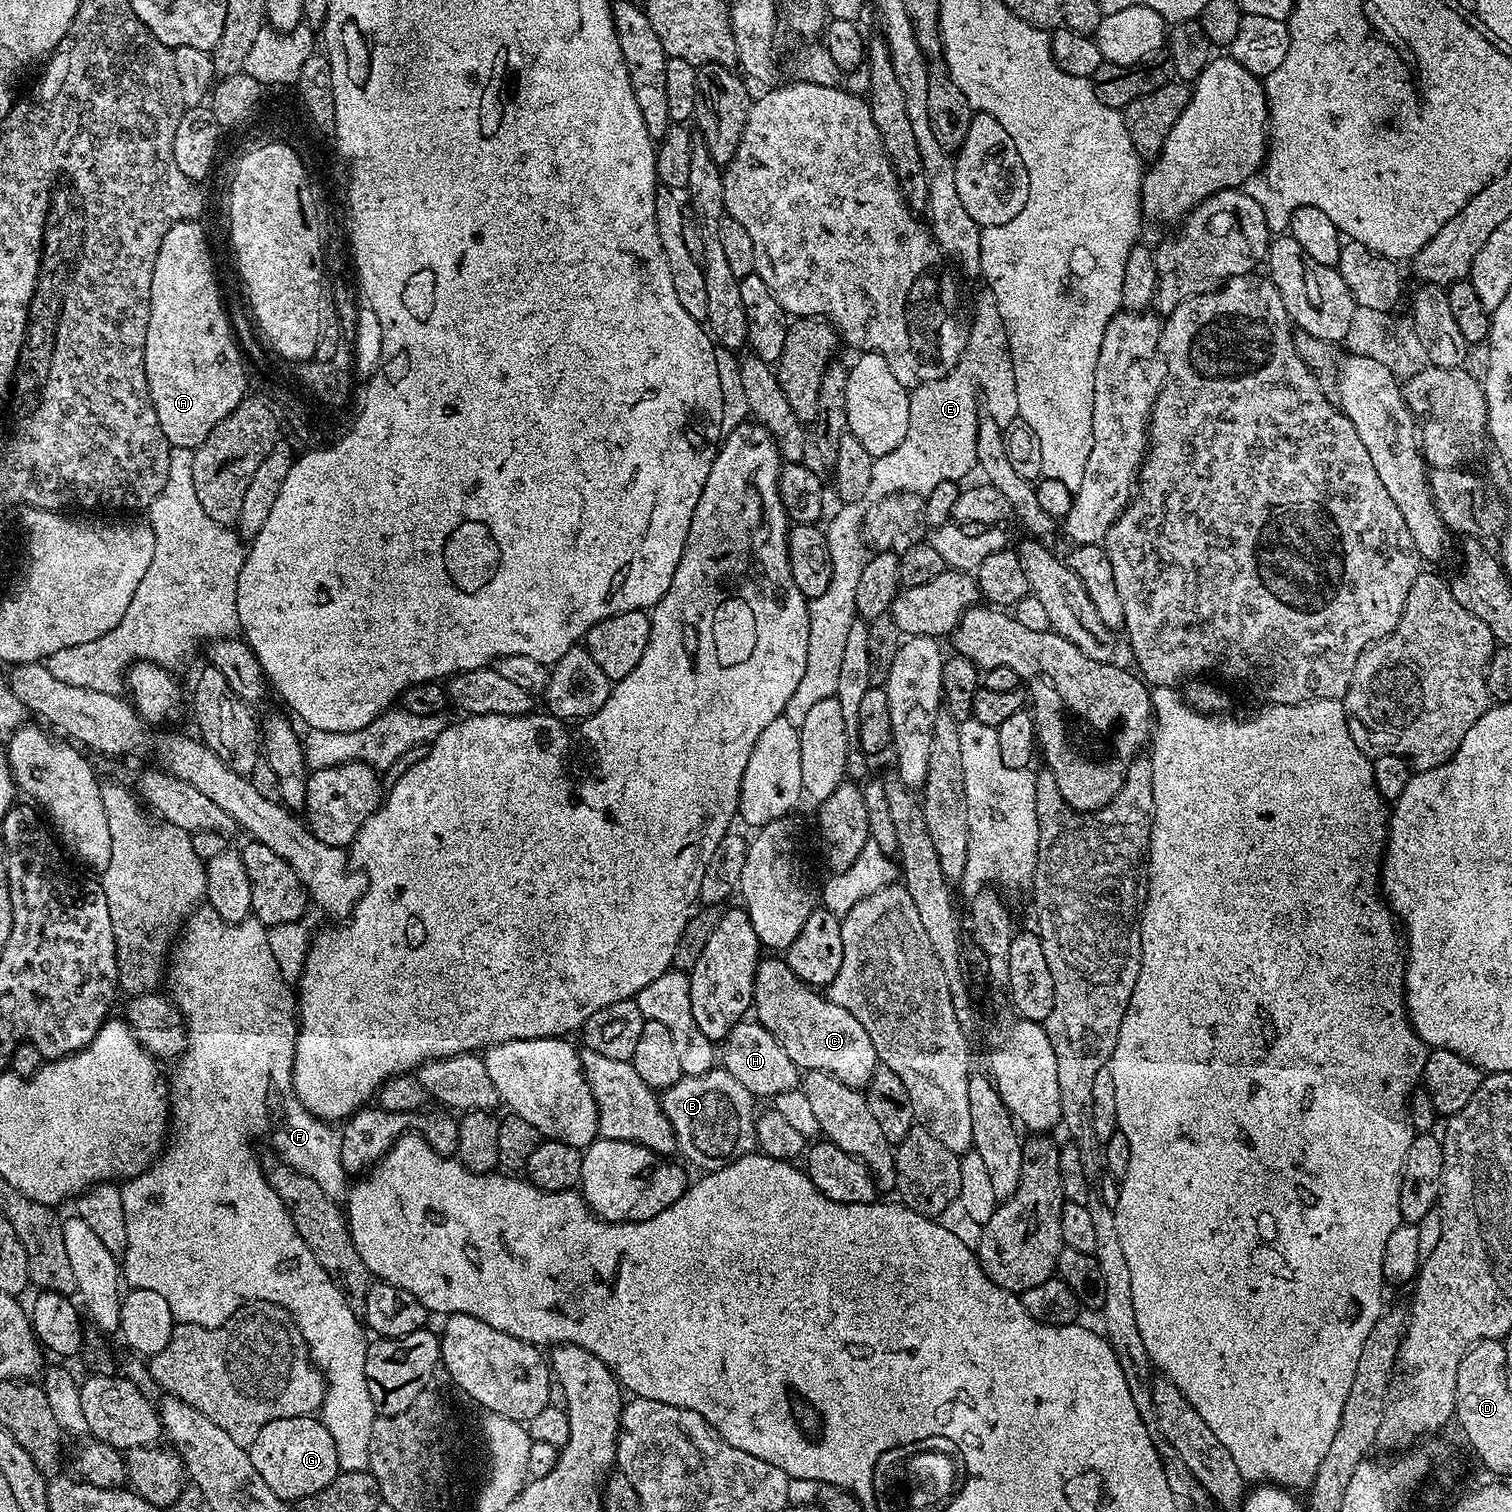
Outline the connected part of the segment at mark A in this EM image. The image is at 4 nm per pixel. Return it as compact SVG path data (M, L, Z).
M185 222L162 238L162 250L154 262L144 355L148 389L162 434L172 448L193 450L244 401L250 388L250 380L248 384L244 377L245 357L234 335L225 297L220 297L218 268L202 225Z

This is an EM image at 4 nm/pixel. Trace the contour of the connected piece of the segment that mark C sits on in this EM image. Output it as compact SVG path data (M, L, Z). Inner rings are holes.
M764 958L757 964L752 1003L755 1019L776 1036L797 1066L814 1072L828 1072L838 1078L838 1082L857 1090L867 1089L878 1061L876 1047L870 1042L870 1034L866 1034L866 1026L862 1026L850 1010L842 1010L842 1006L828 999L827 995L820 993L819 996L816 990L799 980L788 969L787 959Z

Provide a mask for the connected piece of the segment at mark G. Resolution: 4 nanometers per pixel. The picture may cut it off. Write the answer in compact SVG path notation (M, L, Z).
M315 1415L278 1418L262 1426L258 1438L254 1438L248 1448L248 1457L254 1462L254 1470L262 1476L262 1482L266 1482L280 1500L289 1502L318 1494L318 1490L330 1486L340 1471L334 1438L330 1438L330 1430L326 1430L323 1420Z

